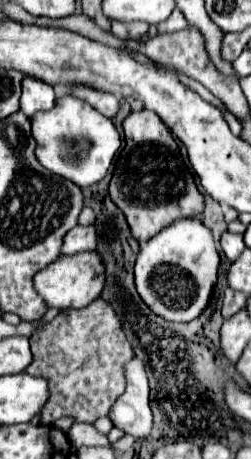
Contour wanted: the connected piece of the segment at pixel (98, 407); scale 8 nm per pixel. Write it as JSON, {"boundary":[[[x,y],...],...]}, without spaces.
{"boundary":[[[97,298],[93,304],[79,310],[65,310],[59,316],[45,324],[31,336],[31,352],[33,364],[27,368],[29,374],[41,376],[49,382],[49,402],[41,410],[41,424],[53,426],[53,422],[61,416],[75,416],[77,422],[95,422],[101,416],[107,416],[115,400],[125,392],[125,376],[123,366],[133,358],[133,348],[123,332],[123,324],[109,302]]]}

